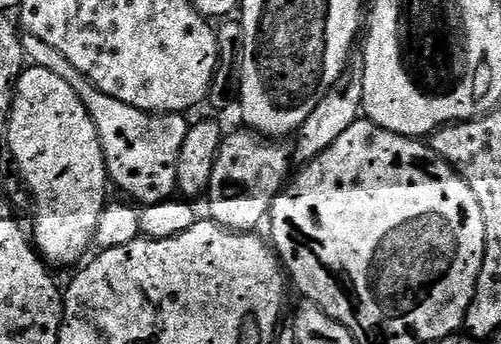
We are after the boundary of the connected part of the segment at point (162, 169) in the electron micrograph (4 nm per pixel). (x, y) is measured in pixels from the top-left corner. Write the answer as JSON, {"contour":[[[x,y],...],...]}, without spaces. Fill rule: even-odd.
{"contour":[[[26,34],[22,40],[26,57],[33,65],[48,68],[60,80],[71,84],[72,90],[80,96],[84,108],[92,116],[100,136],[101,151],[104,152],[105,166],[109,181],[114,183],[139,205],[151,206],[154,203],[169,201],[177,191],[178,160],[183,150],[184,140],[190,127],[189,120],[182,114],[150,115],[144,110],[132,108],[103,90],[92,85],[91,81],[78,68],[73,67],[56,48],[44,44],[36,36]]]}

